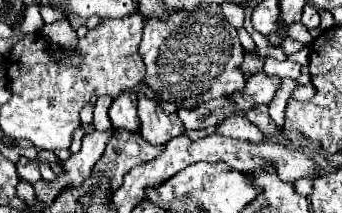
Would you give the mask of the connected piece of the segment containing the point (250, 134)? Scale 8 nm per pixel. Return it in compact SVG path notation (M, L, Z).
M232 116L226 118L216 134L220 136L228 136L228 138L236 138L236 140L244 140L244 142L252 142L252 144L260 144L264 139L264 134L244 116Z

